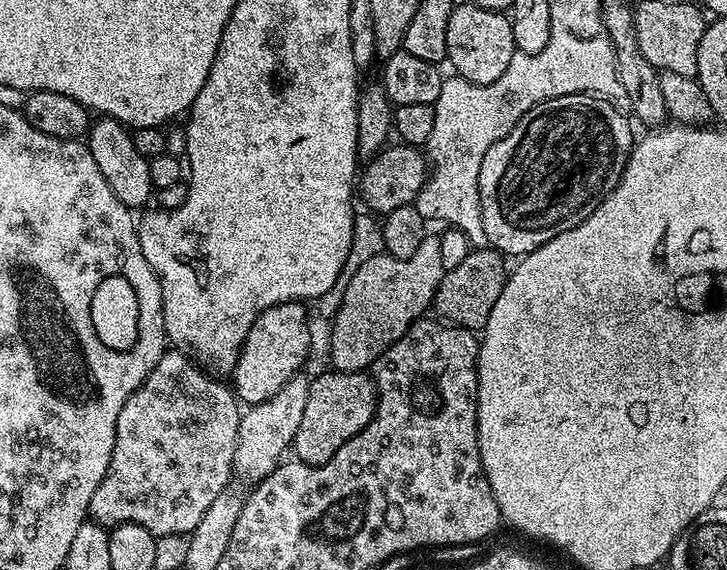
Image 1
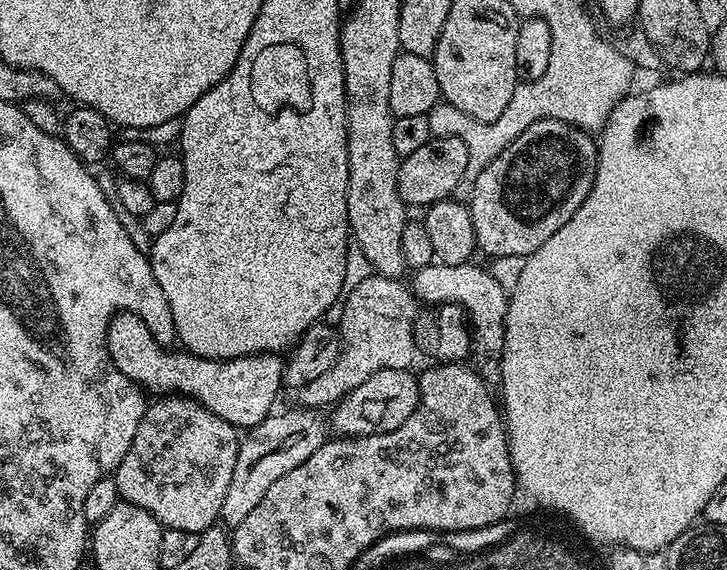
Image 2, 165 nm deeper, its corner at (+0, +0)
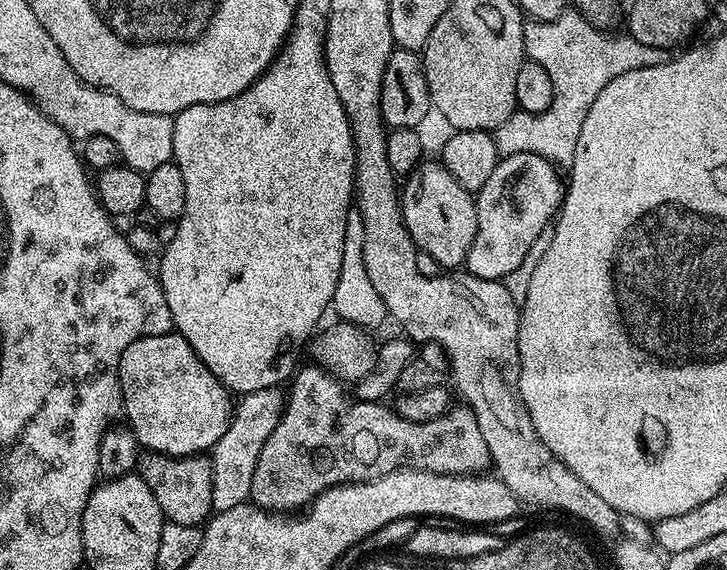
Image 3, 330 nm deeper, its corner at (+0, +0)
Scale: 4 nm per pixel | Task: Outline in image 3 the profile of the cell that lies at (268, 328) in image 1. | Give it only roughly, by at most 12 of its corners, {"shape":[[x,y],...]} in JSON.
{"shape":[[175,330],[120,359],[141,449],[207,453],[234,411]]}

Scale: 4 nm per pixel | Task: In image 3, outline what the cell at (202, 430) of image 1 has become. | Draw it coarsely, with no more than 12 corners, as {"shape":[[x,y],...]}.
{"shape":[[145,451],[138,475],[165,521],[213,515],[212,461]]}

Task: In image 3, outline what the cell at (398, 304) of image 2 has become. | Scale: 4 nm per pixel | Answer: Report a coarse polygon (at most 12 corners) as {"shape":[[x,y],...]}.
{"shape":[[279,387],[243,393],[210,449],[213,513],[251,497],[284,413]]}

